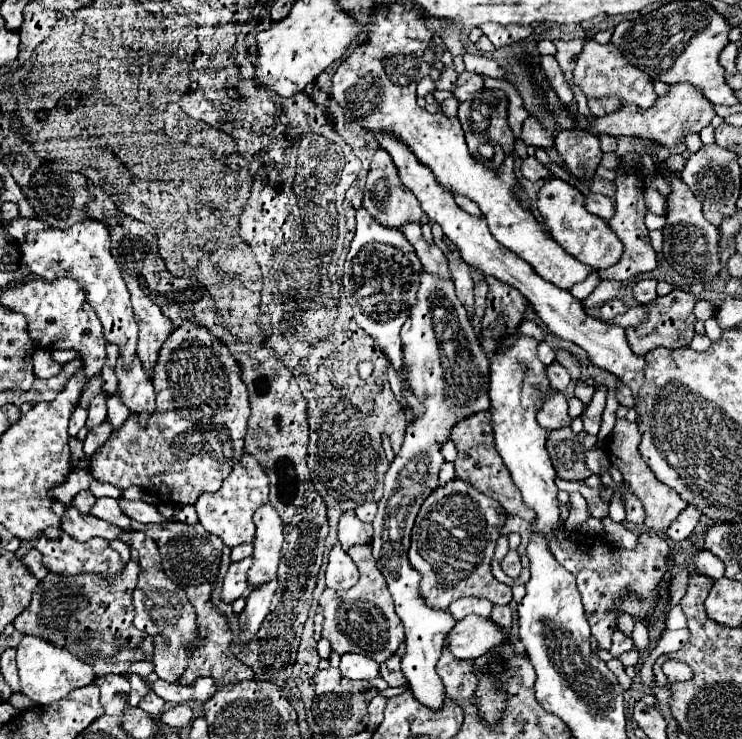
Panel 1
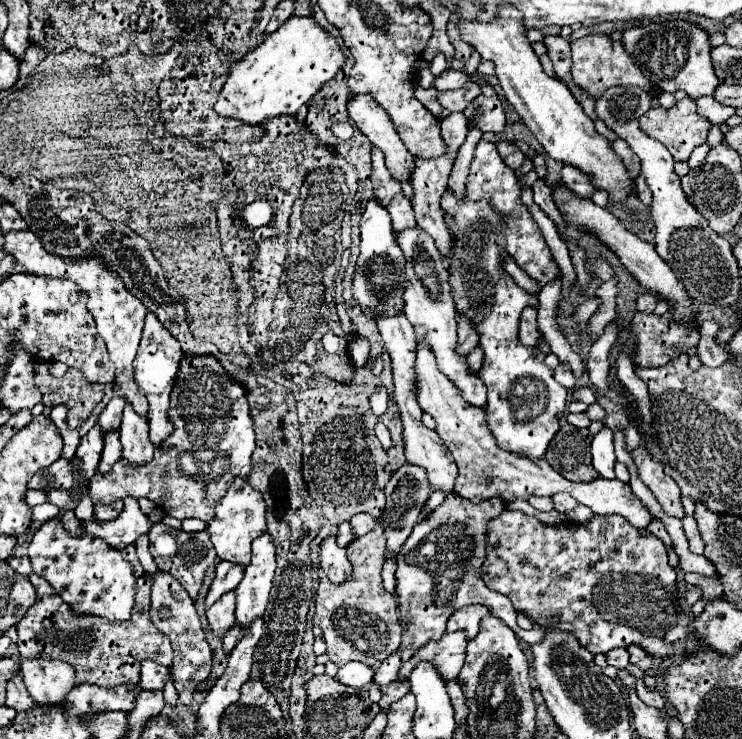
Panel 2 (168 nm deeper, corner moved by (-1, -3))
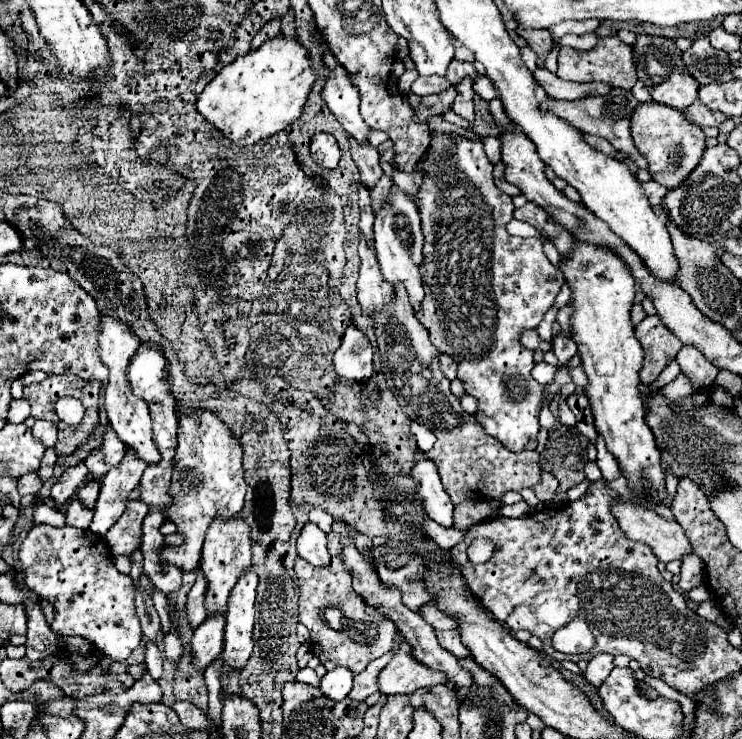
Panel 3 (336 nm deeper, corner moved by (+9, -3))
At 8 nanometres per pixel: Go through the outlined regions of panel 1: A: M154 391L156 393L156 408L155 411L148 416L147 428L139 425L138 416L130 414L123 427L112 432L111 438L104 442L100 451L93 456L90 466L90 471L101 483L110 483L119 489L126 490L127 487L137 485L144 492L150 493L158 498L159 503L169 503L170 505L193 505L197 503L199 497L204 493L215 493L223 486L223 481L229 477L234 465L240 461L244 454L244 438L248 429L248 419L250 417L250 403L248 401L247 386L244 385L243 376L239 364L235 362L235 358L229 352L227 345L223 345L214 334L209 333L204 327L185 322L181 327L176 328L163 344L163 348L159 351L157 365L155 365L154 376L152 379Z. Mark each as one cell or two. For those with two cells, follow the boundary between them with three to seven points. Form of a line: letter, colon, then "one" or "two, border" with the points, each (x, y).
A: one

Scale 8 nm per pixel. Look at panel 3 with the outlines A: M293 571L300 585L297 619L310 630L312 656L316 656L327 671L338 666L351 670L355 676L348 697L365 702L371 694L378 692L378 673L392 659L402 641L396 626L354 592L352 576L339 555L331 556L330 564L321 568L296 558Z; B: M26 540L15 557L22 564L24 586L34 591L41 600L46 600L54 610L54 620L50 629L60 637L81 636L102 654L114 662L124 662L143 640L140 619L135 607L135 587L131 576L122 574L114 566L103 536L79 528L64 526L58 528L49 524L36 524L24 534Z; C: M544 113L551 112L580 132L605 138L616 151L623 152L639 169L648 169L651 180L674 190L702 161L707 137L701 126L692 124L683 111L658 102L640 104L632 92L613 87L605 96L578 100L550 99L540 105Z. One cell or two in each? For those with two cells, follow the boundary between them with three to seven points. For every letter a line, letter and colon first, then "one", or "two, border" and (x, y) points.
A: two, border (397, 633), (390, 651), (372, 659), (355, 675)
B: one
C: two, border (638, 102), (630, 115), (629, 130), (635, 148), (647, 162), (647, 168)

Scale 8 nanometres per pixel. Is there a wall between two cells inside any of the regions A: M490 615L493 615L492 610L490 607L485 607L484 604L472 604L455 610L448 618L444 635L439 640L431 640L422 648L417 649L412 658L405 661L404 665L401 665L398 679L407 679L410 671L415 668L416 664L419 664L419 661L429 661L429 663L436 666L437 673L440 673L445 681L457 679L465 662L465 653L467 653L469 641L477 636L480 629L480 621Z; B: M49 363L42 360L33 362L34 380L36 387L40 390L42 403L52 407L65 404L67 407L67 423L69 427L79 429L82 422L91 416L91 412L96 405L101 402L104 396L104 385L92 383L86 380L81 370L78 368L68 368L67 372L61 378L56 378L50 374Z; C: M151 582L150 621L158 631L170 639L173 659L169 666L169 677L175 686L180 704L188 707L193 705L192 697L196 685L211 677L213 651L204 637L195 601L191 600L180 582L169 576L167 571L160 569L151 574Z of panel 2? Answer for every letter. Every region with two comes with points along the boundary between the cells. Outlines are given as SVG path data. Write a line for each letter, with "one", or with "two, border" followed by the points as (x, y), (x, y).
A: two, border (446, 632), (462, 630), (470, 639)
B: one
C: one

